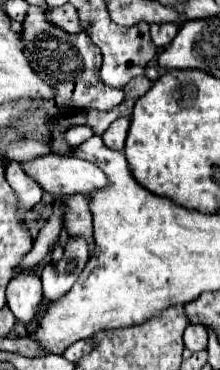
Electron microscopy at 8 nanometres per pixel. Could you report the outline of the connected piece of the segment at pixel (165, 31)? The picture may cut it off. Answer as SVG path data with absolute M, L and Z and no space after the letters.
M171 23L169 25L151 25L151 39L157 47L163 47L177 35L177 31L179 31L179 27L175 27Z

